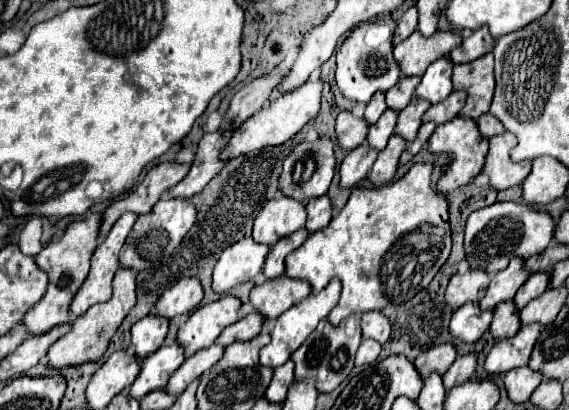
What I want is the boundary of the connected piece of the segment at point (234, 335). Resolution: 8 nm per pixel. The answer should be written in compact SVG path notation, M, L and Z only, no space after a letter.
M251 313L251 317L241 319L241 321L229 325L229 327L217 337L215 343L221 345L221 347L227 347L227 345L231 345L231 343L235 343L235 341L249 341L249 339L253 339L255 335L259 335L261 325L263 325L263 317L259 317L257 313Z

